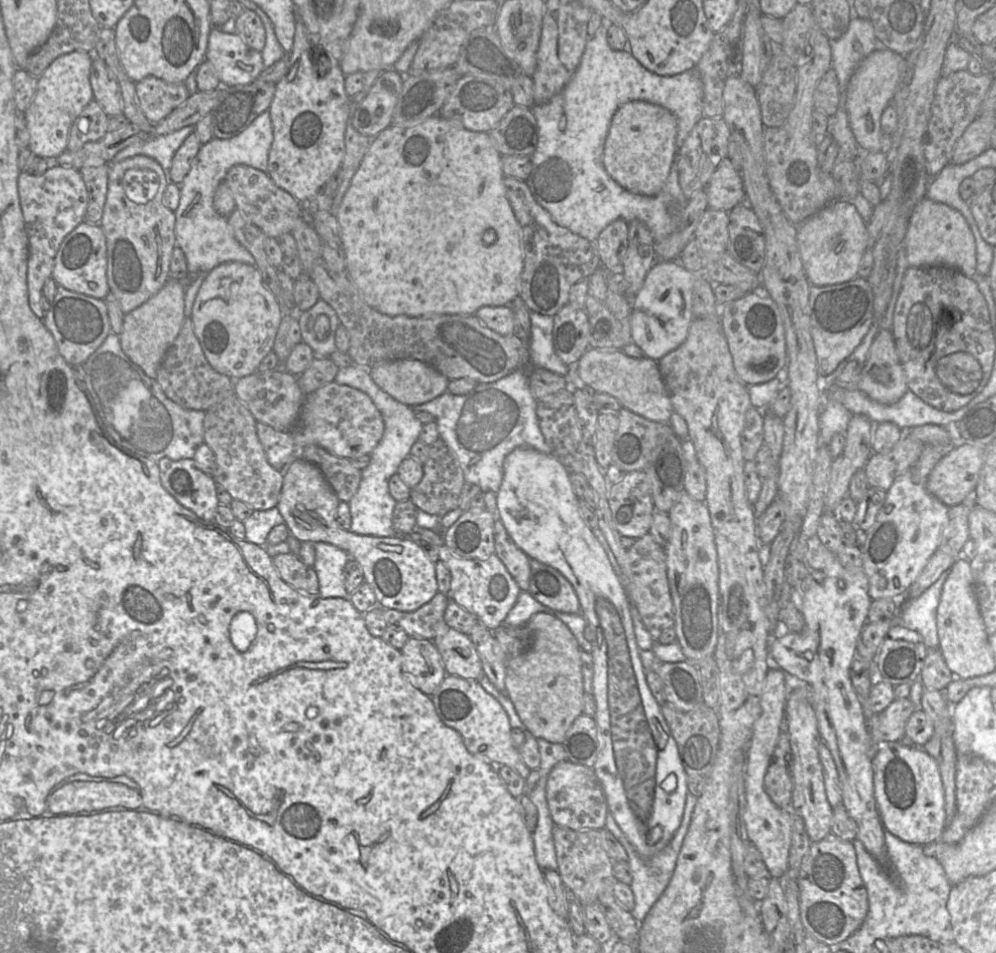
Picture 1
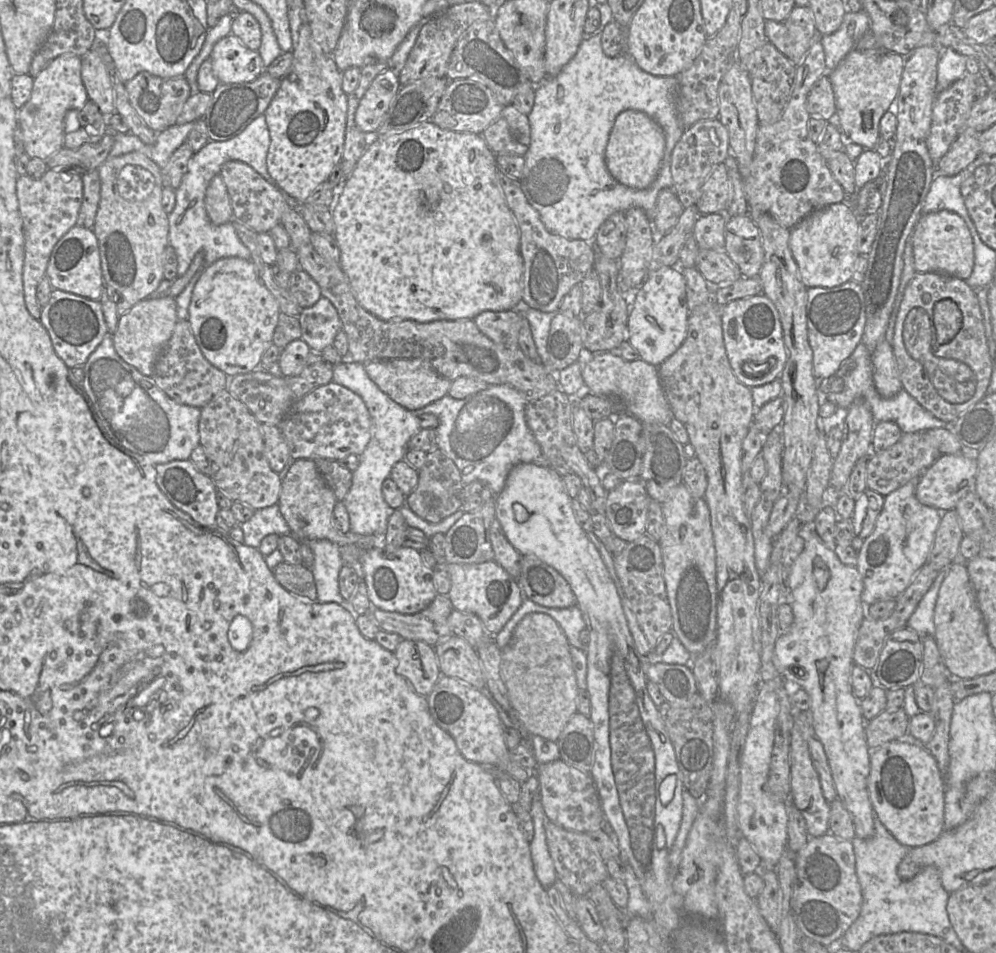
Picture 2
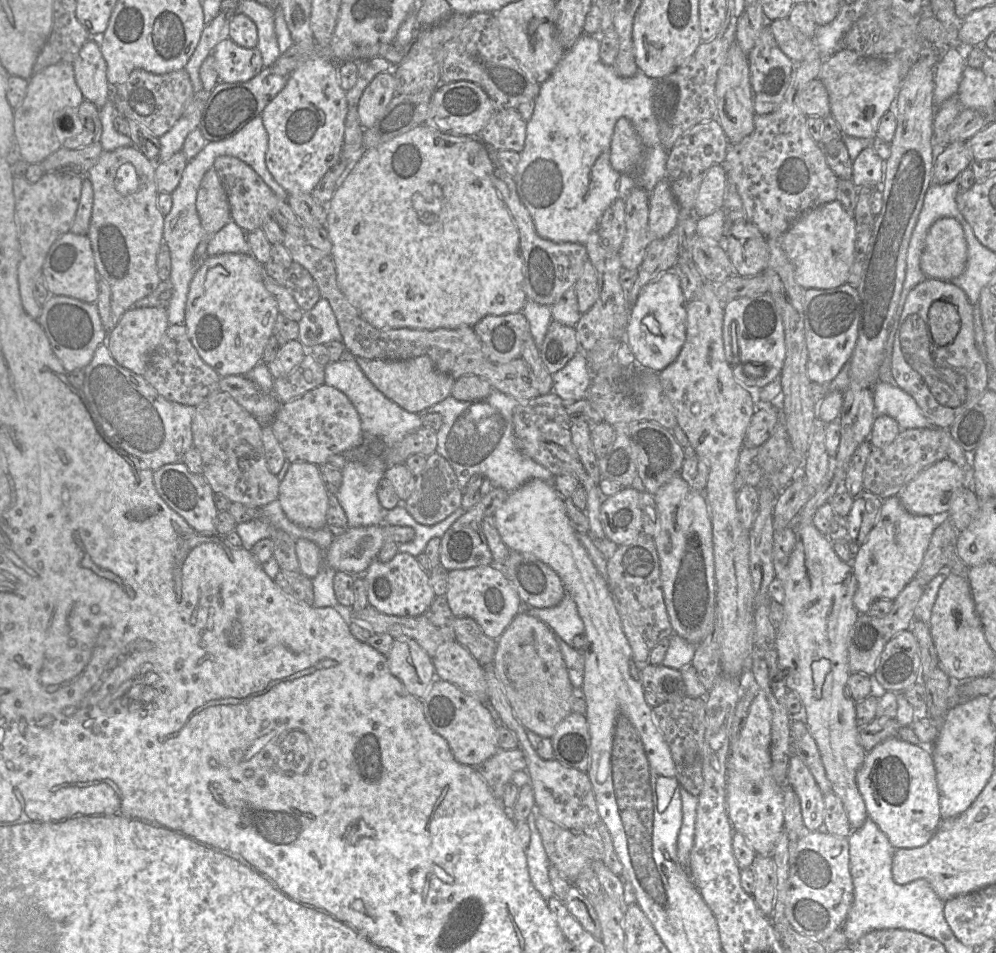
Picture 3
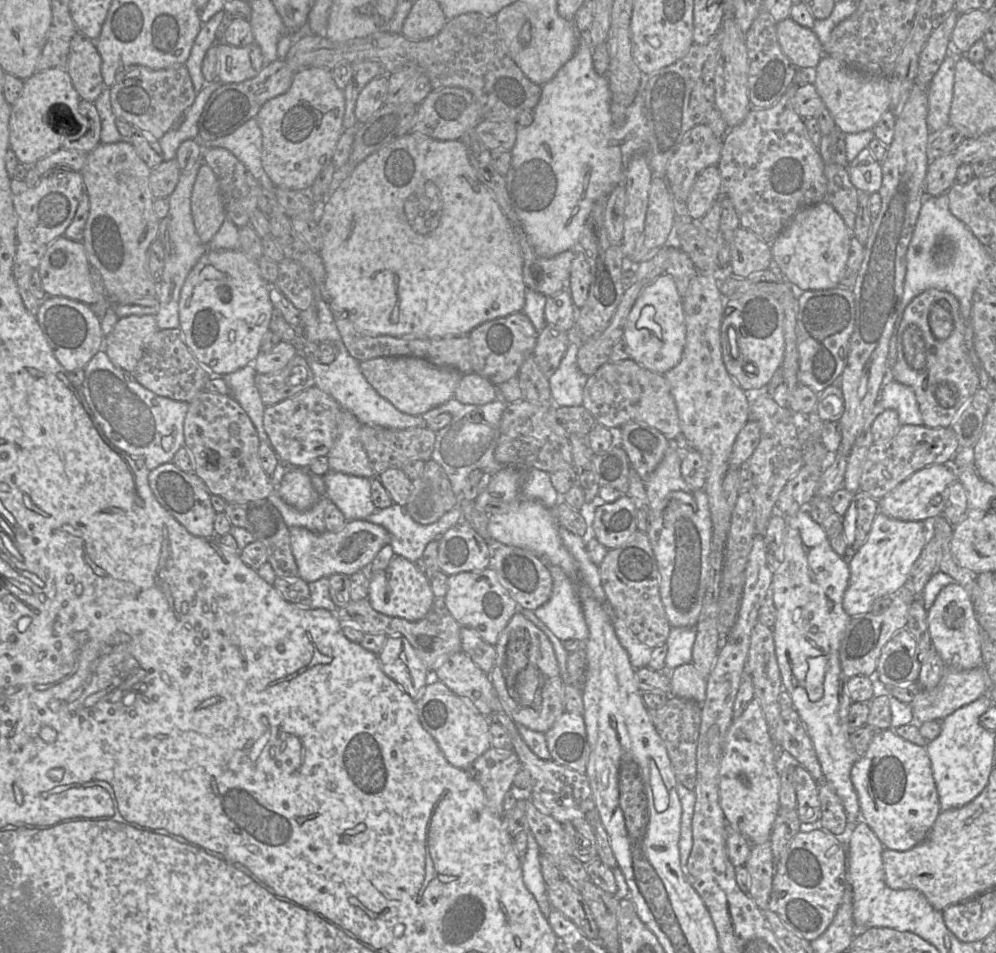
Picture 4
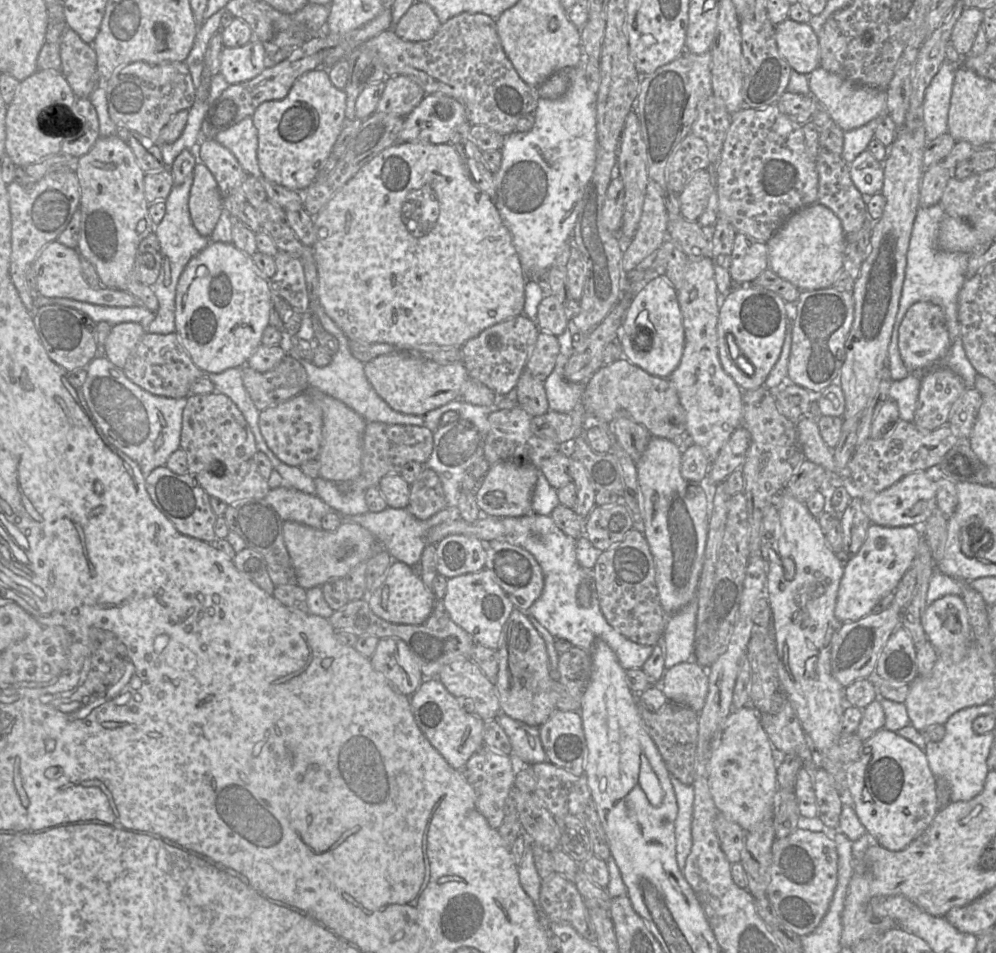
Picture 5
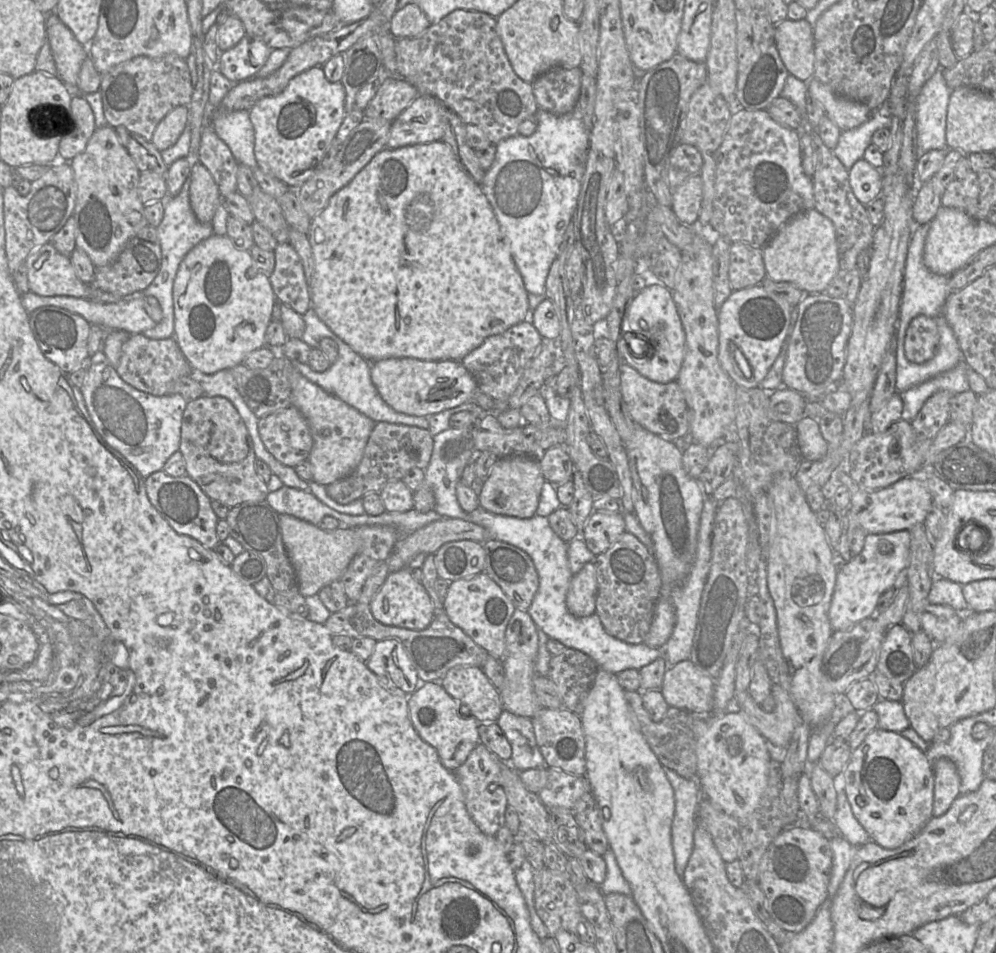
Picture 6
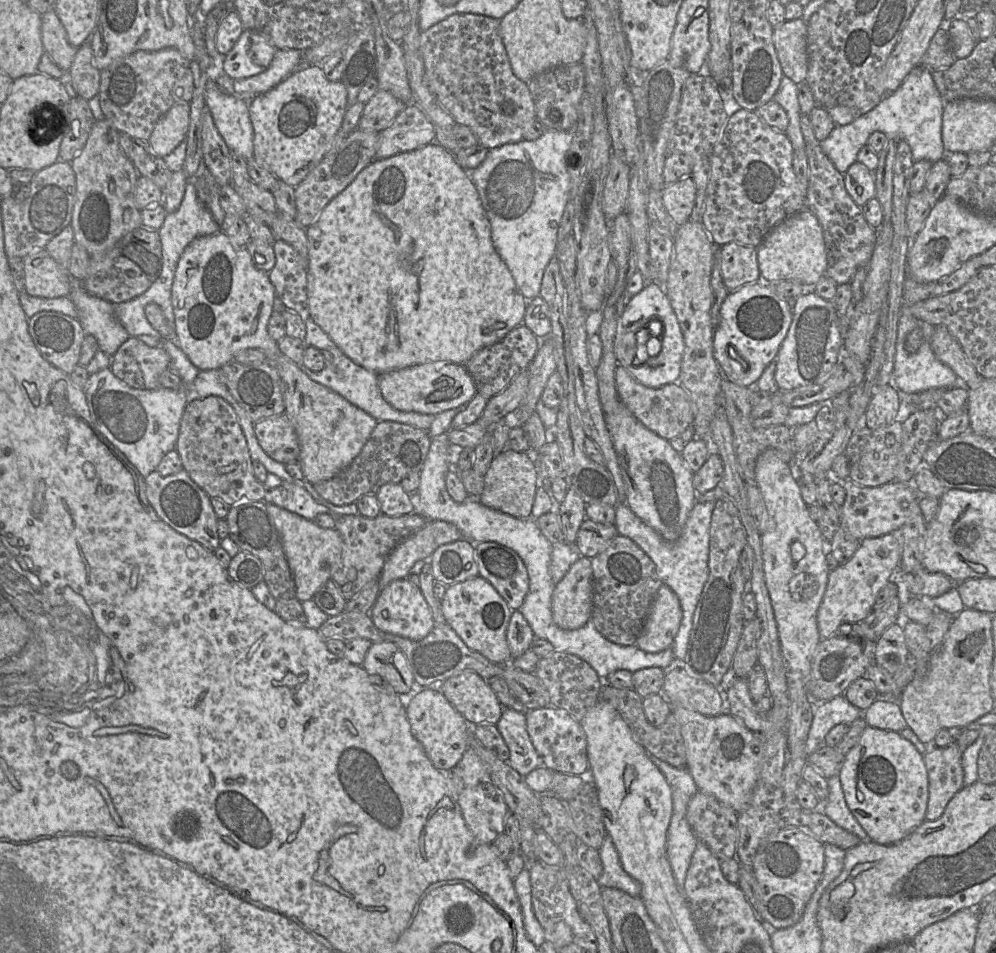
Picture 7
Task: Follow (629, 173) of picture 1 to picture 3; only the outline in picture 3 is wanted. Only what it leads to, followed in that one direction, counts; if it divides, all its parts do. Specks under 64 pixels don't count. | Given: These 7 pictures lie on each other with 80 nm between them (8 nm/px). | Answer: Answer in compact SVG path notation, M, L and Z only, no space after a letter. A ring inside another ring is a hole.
M621 117L616 122L611 140L610 164L620 174L629 173L641 161L643 146L631 122Z

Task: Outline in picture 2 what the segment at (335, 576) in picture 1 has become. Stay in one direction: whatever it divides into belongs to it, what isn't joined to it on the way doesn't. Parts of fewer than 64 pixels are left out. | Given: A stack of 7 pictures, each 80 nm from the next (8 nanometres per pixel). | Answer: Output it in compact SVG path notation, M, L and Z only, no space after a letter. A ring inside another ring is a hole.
M326 539L299 540L308 545L314 556L311 570L316 584L317 601L346 604L339 590L339 573L344 565L340 546Z

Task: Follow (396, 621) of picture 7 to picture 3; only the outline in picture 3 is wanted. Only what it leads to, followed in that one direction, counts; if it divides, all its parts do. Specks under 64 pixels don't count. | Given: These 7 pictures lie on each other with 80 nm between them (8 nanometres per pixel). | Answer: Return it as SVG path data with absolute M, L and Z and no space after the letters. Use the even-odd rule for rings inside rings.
M398 552L388 562L375 559L362 577L366 582L368 604L384 614L416 617L426 612L436 597L429 573L409 553Z

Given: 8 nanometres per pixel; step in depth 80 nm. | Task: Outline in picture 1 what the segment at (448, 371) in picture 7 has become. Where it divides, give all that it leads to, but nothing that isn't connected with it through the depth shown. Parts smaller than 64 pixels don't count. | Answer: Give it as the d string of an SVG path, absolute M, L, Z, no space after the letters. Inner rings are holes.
M397 359L369 368L373 381L408 406L423 404L445 393L449 379L417 359Z

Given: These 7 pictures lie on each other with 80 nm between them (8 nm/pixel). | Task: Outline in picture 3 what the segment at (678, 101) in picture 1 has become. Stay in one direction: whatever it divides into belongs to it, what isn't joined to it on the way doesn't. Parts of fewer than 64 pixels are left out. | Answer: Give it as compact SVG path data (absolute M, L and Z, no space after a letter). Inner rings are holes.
M582 34L574 46L565 53L549 78L540 84L540 90L535 98L535 106L532 117L526 124L526 139L523 150L519 153L520 160L517 165L516 174L513 179L516 182L517 192L523 205L529 211L533 220L537 234L544 239L556 243L580 243L585 244L593 230L598 230L598 224L605 210L619 198L624 198L636 187L641 187L650 193L658 182L666 179L666 162L668 151L662 146L658 137L658 125L653 111L653 90L656 87L656 80L638 71L629 78L620 77L613 66L605 65L599 56L600 37L596 35ZM621 117L627 118L637 132L643 146L643 156L639 164L629 173L620 174L614 170L610 164L611 140L614 133L616 122Z

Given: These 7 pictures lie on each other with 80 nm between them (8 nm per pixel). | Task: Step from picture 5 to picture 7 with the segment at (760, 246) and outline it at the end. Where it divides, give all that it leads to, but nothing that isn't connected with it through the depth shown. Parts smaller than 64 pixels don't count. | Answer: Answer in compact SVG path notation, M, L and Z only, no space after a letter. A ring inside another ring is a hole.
M737 242L726 243L716 248L716 261L728 292L757 282L761 279L757 260L757 247Z

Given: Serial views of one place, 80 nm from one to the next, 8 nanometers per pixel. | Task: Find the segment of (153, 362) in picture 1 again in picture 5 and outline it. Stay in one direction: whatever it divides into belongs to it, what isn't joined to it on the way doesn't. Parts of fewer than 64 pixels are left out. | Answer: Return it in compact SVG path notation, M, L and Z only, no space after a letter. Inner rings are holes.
M135 322L112 325L103 346L104 355L115 366L122 369L145 333L142 325Z

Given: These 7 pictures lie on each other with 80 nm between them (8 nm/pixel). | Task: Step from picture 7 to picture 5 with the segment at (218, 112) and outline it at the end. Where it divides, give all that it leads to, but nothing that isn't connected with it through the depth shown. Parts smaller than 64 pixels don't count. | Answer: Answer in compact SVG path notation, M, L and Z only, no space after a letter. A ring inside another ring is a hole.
M246 117L239 123L220 131L214 139L233 153L248 175L256 178L264 177L258 165L258 132L252 117Z

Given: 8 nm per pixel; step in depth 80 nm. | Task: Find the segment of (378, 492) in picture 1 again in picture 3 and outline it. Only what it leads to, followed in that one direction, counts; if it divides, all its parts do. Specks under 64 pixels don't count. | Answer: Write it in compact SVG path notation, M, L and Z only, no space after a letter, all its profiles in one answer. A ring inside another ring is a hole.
M346 354L337 362L325 366L325 383L343 392L354 405L361 421L366 447L373 439L379 439L383 445L393 445L406 435L422 427L421 417L417 413L404 410L387 398L367 378L356 361L356 357ZM371 453L370 459L350 459L347 465L341 470L342 484L336 493L336 498L343 508L349 527L361 527L382 524L383 512L385 511L378 500L377 486L384 477L387 466L384 461Z

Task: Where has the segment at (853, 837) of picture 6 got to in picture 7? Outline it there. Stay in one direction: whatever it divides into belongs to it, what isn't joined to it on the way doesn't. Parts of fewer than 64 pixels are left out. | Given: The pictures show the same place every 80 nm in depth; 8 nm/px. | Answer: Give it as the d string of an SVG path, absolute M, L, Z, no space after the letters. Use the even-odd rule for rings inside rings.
M835 775L834 777L829 778L828 786L829 786L829 795L826 800L819 801L818 812L822 812L823 814L825 814L836 825L856 835L861 841L867 841L868 835L866 834L866 831L857 822L857 820L854 818L852 812L847 806L839 775Z

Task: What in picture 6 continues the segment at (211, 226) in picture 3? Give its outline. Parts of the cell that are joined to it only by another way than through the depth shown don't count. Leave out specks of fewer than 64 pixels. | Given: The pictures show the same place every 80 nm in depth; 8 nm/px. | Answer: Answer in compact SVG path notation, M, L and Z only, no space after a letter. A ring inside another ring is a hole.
M197 159L192 160L189 201L191 209L202 224L210 224L217 206L222 203L219 189L206 167Z

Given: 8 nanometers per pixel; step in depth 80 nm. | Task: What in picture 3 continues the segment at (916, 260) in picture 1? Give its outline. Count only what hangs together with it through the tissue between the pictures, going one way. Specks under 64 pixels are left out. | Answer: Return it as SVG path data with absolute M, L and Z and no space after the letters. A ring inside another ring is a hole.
M941 218L929 229L920 259L928 278L950 281L966 267L967 242L961 224L954 218Z

